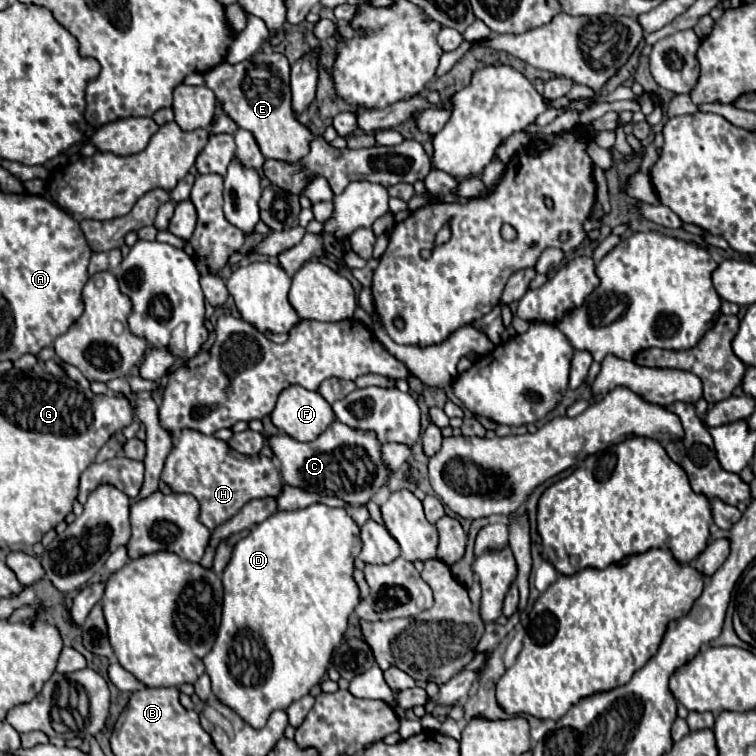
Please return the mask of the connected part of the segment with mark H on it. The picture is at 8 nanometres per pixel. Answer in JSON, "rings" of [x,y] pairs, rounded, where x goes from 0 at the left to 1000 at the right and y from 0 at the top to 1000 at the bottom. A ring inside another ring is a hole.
{"rings":[[[250,567],[239,573],[237,583],[221,602],[213,636],[218,636],[229,652],[253,652],[263,663],[263,689],[274,700],[284,700],[287,694],[313,681],[332,660],[366,657],[374,644],[372,628],[356,604],[319,602],[298,583]]]}

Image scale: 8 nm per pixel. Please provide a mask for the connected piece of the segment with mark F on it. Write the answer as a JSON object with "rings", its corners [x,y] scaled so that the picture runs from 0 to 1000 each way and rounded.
{"rings":[[[385,509],[369,522],[358,554],[369,570],[388,581],[414,583],[443,557],[443,546],[419,517]]]}

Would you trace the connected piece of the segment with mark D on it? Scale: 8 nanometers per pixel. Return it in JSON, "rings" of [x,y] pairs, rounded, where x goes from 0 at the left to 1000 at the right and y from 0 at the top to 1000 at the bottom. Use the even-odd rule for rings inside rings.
{"rings":[[[427,665],[409,668],[396,676],[366,676],[348,692],[337,694],[332,705],[319,713],[306,734],[303,747],[292,758],[298,790],[295,790],[295,821],[282,858],[269,869],[274,893],[279,896],[282,919],[300,935],[306,935],[324,956],[345,964],[353,948],[364,938],[380,938],[388,927],[398,925],[417,909],[433,890],[433,881],[443,853],[454,845],[459,819],[475,798],[475,776],[467,769],[467,739],[478,729],[475,697],[451,673],[433,671]],[[316,835],[332,835],[348,851],[353,866],[337,866],[337,888],[316,880],[306,872],[306,851]]]}

